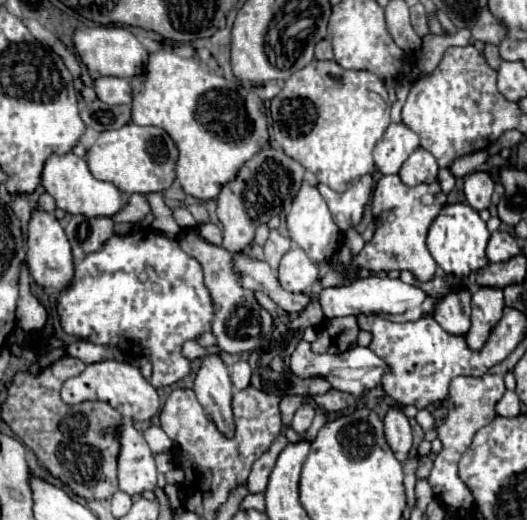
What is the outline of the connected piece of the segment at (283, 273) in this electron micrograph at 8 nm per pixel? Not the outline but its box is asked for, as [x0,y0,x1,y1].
[277,247,317,293]

